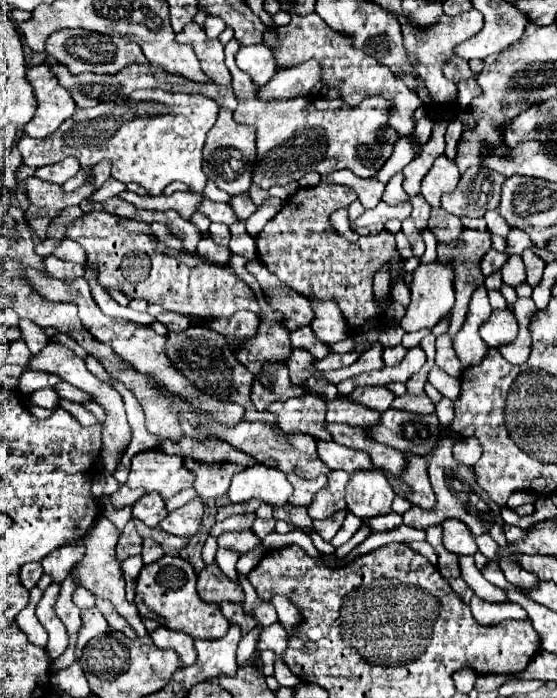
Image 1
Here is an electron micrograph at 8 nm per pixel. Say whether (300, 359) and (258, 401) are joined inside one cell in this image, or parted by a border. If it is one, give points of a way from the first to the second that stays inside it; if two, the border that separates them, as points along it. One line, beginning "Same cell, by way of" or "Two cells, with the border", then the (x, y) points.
Two cells, with the border (286, 359), (286, 361), (288, 362), (291, 382), (294, 385), (303, 385), (304, 387), (306, 387), (307, 393)

